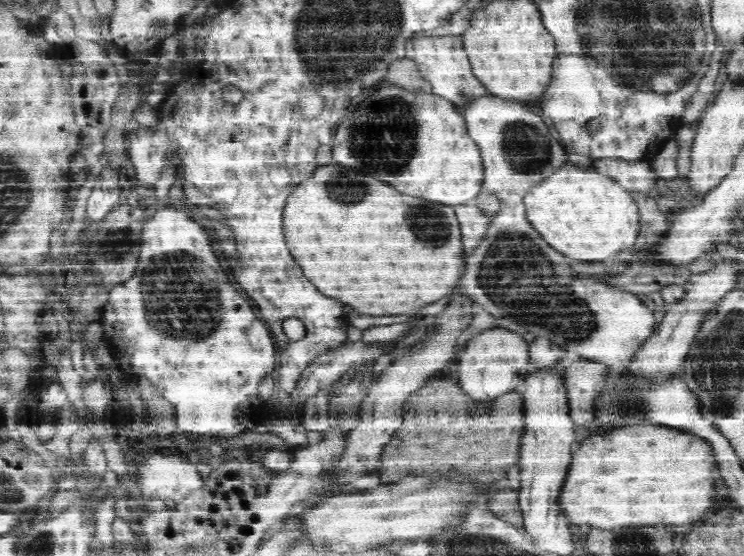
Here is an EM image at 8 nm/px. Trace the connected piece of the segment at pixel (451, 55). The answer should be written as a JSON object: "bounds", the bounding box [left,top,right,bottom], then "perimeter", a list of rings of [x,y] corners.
{"bounds":[414,35,494,110],"perimeter":[[[432,35],[414,37],[414,60],[421,75],[431,85],[431,92],[451,100],[456,108],[466,110],[470,103],[494,95],[480,81],[472,70],[469,56],[463,46],[463,36],[458,35]]]}

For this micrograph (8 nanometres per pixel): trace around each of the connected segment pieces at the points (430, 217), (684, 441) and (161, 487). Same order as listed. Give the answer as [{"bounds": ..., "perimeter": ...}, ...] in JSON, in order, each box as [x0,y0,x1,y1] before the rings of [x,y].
[{"bounds":[284,164,466,316],"perimeter":[[[342,164],[319,166],[314,176],[302,181],[288,197],[284,210],[284,236],[306,276],[310,276],[326,296],[338,298],[354,310],[372,316],[414,312],[424,304],[448,296],[466,266],[462,232],[454,206],[406,196],[382,180],[374,180],[372,194],[358,202],[358,198],[362,198],[362,174],[360,170]]]},{"bounds":[562,424,718,528],"perimeter":[[[626,424],[614,428],[604,435],[594,435],[585,443],[582,443],[580,450],[574,454],[572,466],[569,470],[569,478],[566,479],[565,487],[562,493],[562,508],[566,508],[568,520],[580,526],[582,522],[594,526],[594,528],[620,528],[620,526],[630,526],[630,524],[686,524],[698,520],[706,510],[710,510],[716,504],[716,476],[718,476],[718,462],[714,456],[712,444],[706,440],[705,436],[700,436],[696,432],[690,432],[686,428],[676,428],[669,424]]]},{"bounds":[136,458,204,502],"perimeter":[[[149,458],[139,468],[138,476],[140,480],[136,478],[136,486],[146,501],[168,498],[180,502],[188,492],[204,487],[204,478],[196,470],[196,466],[180,458]]]}]

